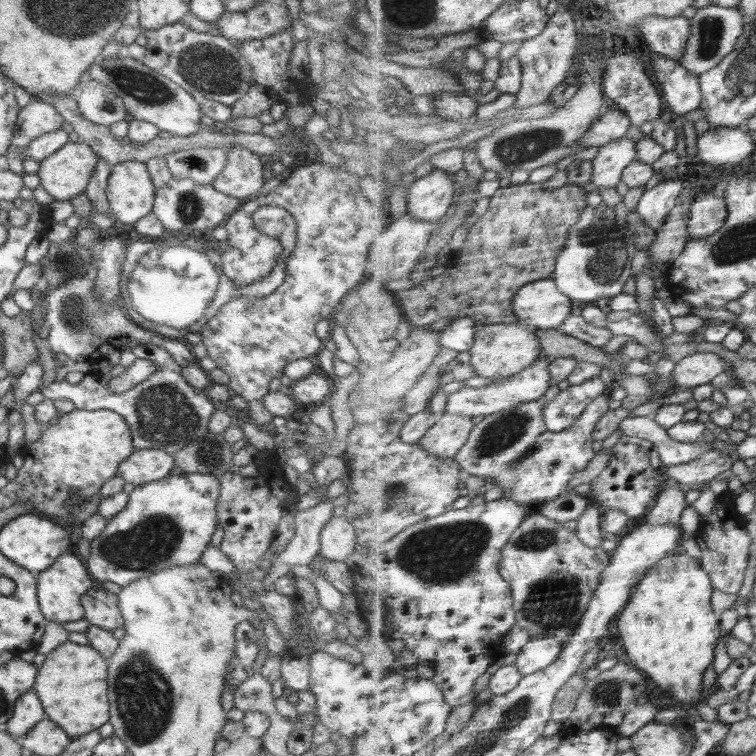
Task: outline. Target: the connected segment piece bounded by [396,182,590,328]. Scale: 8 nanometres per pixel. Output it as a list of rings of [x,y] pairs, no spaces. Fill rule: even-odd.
[[[530,182],[497,190],[492,208],[472,228],[464,256],[454,259],[450,272],[406,291],[396,287],[407,328],[423,328],[446,316],[472,317],[484,325],[523,322],[514,310],[514,297],[523,286],[553,277],[572,228],[589,209],[589,194],[580,185],[546,190],[541,183]]]

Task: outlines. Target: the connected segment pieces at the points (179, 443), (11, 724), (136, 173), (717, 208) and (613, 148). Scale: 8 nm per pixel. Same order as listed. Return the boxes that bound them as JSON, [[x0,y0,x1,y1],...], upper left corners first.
[[40,345,218,456],[3,688,46,738],[106,162,155,224],[689,191,729,241],[593,137,638,188]]

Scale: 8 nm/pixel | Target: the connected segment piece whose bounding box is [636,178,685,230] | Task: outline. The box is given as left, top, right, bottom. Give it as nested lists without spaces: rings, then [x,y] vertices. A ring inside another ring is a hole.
[[[663,179],[656,187],[645,191],[636,211],[647,226],[660,229],[668,221],[669,214],[677,208],[684,189],[682,180]]]

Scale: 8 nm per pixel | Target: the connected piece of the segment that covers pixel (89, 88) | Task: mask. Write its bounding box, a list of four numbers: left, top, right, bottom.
[74,77,129,125]

